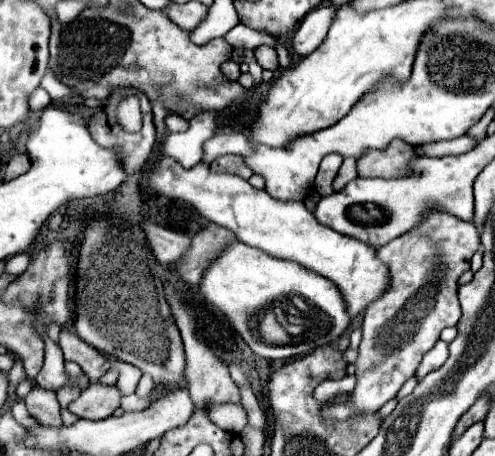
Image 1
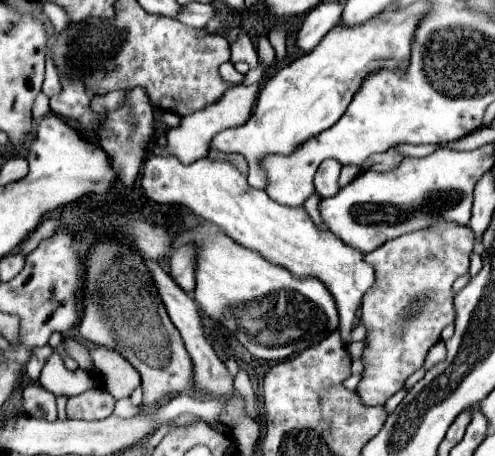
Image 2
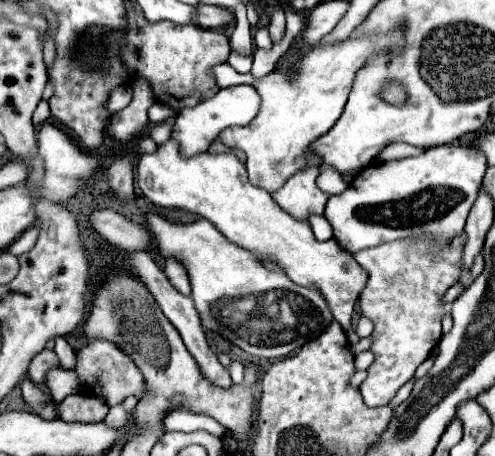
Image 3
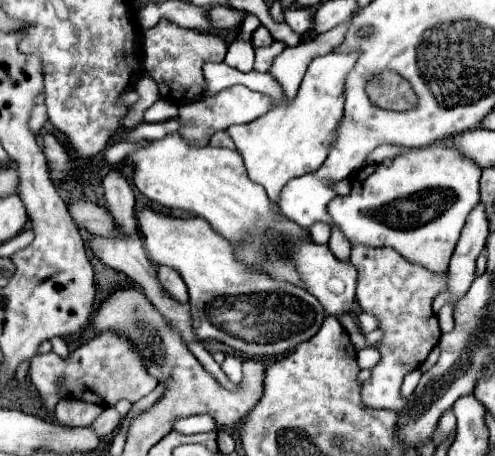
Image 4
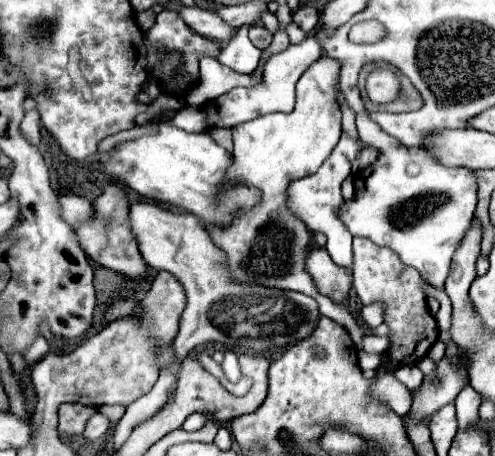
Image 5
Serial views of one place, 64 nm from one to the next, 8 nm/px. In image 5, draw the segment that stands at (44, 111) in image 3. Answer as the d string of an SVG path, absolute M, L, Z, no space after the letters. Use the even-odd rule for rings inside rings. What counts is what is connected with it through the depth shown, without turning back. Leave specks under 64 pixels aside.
M36 110L26 112L26 116L20 124L20 130L24 132L26 140L30 140L30 144L34 144L34 146L40 144L40 116Z

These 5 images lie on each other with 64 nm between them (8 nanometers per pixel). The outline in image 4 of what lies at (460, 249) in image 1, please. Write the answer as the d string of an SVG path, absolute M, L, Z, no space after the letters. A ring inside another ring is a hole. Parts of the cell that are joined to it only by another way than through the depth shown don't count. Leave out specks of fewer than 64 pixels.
M358 244L352 248L350 262L358 270L356 298L362 310L374 314L384 332L380 342L380 362L372 368L372 378L362 386L362 400L370 408L388 408L400 414L400 408L408 402L400 394L402 380L408 372L416 370L428 356L428 352L440 340L438 318L432 312L432 300L446 288L446 276L428 272L418 264L406 262L394 248L372 248Z

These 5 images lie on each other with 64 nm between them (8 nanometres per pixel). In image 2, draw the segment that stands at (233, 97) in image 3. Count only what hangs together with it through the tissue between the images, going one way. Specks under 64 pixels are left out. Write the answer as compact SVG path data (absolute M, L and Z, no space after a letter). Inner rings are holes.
M238 84L234 88L228 88L220 100L208 104L206 108L194 112L194 114L188 114L188 116L182 116L180 120L180 126L176 128L170 128L168 130L168 142L164 148L156 148L156 144L152 144L149 151L154 155L168 155L174 154L174 156L180 156L180 160L184 164L190 164L192 160L198 160L202 156L206 156L208 148L210 148L210 142L212 138L220 132L220 130L226 130L226 128L232 128L232 126L242 126L248 122L248 118L252 116L254 112L254 104L256 104L256 96L258 92L257 84L245 86L244 84Z

